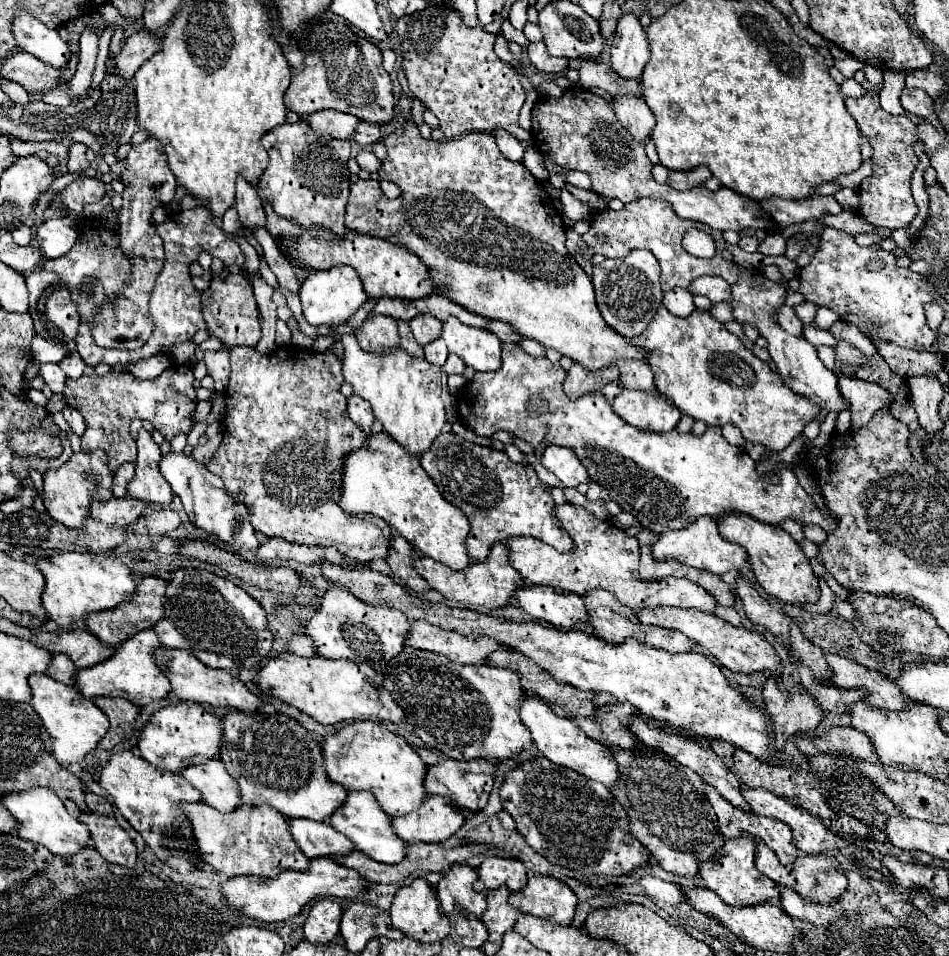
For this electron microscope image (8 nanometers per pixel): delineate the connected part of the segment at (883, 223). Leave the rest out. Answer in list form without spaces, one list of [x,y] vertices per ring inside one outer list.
[[[868,89],[866,95],[860,99],[848,97],[846,107],[848,107],[848,113],[856,119],[862,135],[866,135],[866,139],[874,147],[872,175],[862,181],[862,207],[858,213],[876,227],[886,227],[886,229],[908,227],[918,213],[918,207],[910,191],[912,173],[918,165],[918,157],[912,149],[912,143],[918,135],[916,125],[906,115],[894,117],[886,113],[880,107],[878,91],[872,91],[872,89]]]

